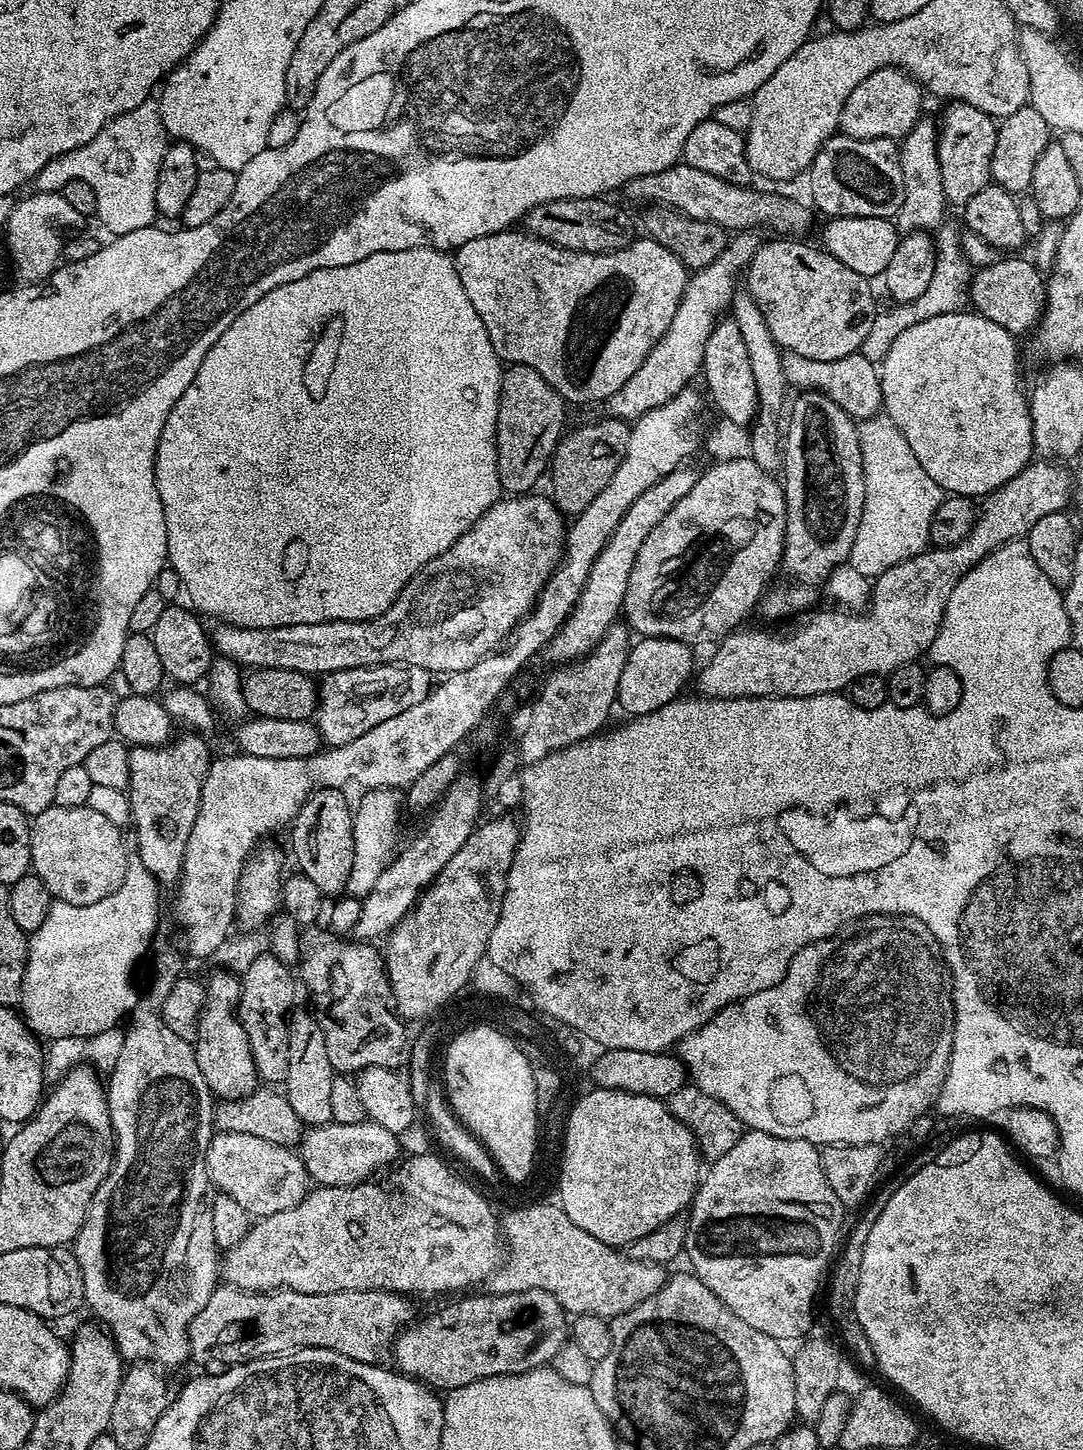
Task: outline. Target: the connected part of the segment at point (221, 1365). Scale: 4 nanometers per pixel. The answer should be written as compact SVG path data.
M218 1286L188 1327L188 1351L193 1361L205 1360L212 1374L233 1364L249 1364L264 1356L295 1352L297 1348L325 1348L358 1362L375 1364L389 1355L393 1340L413 1323L408 1300L411 1299L399 1292L302 1294L287 1290L247 1292Z

